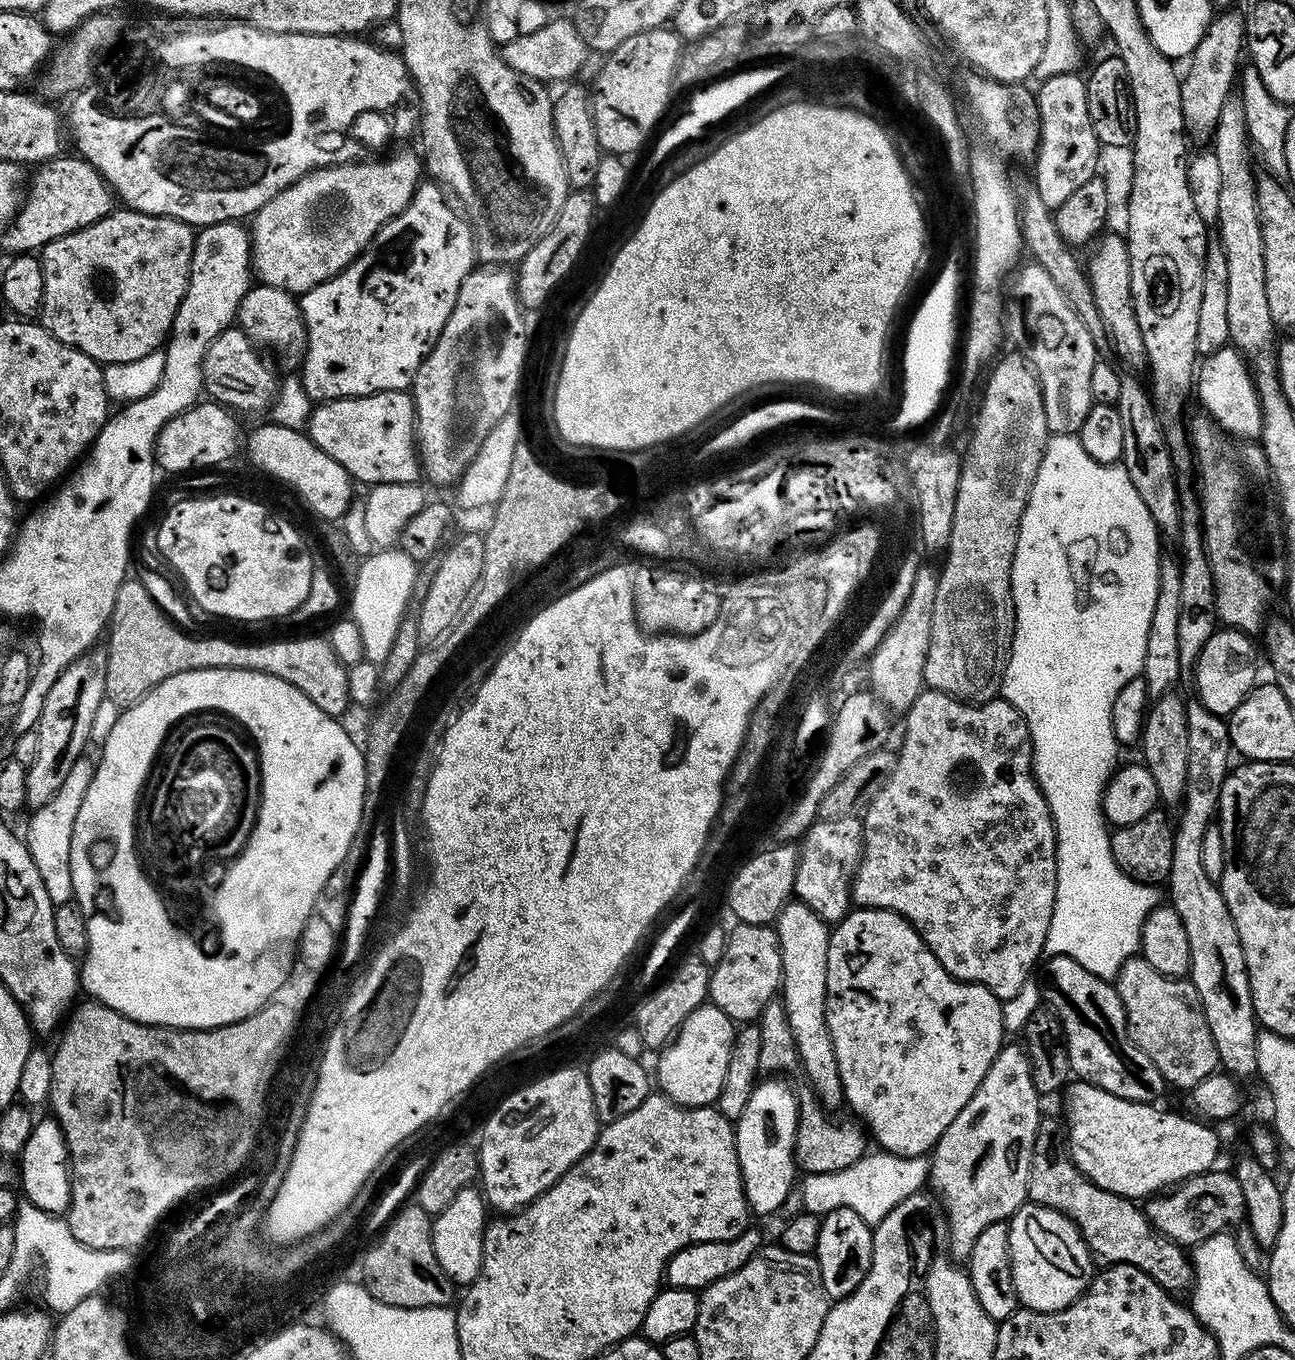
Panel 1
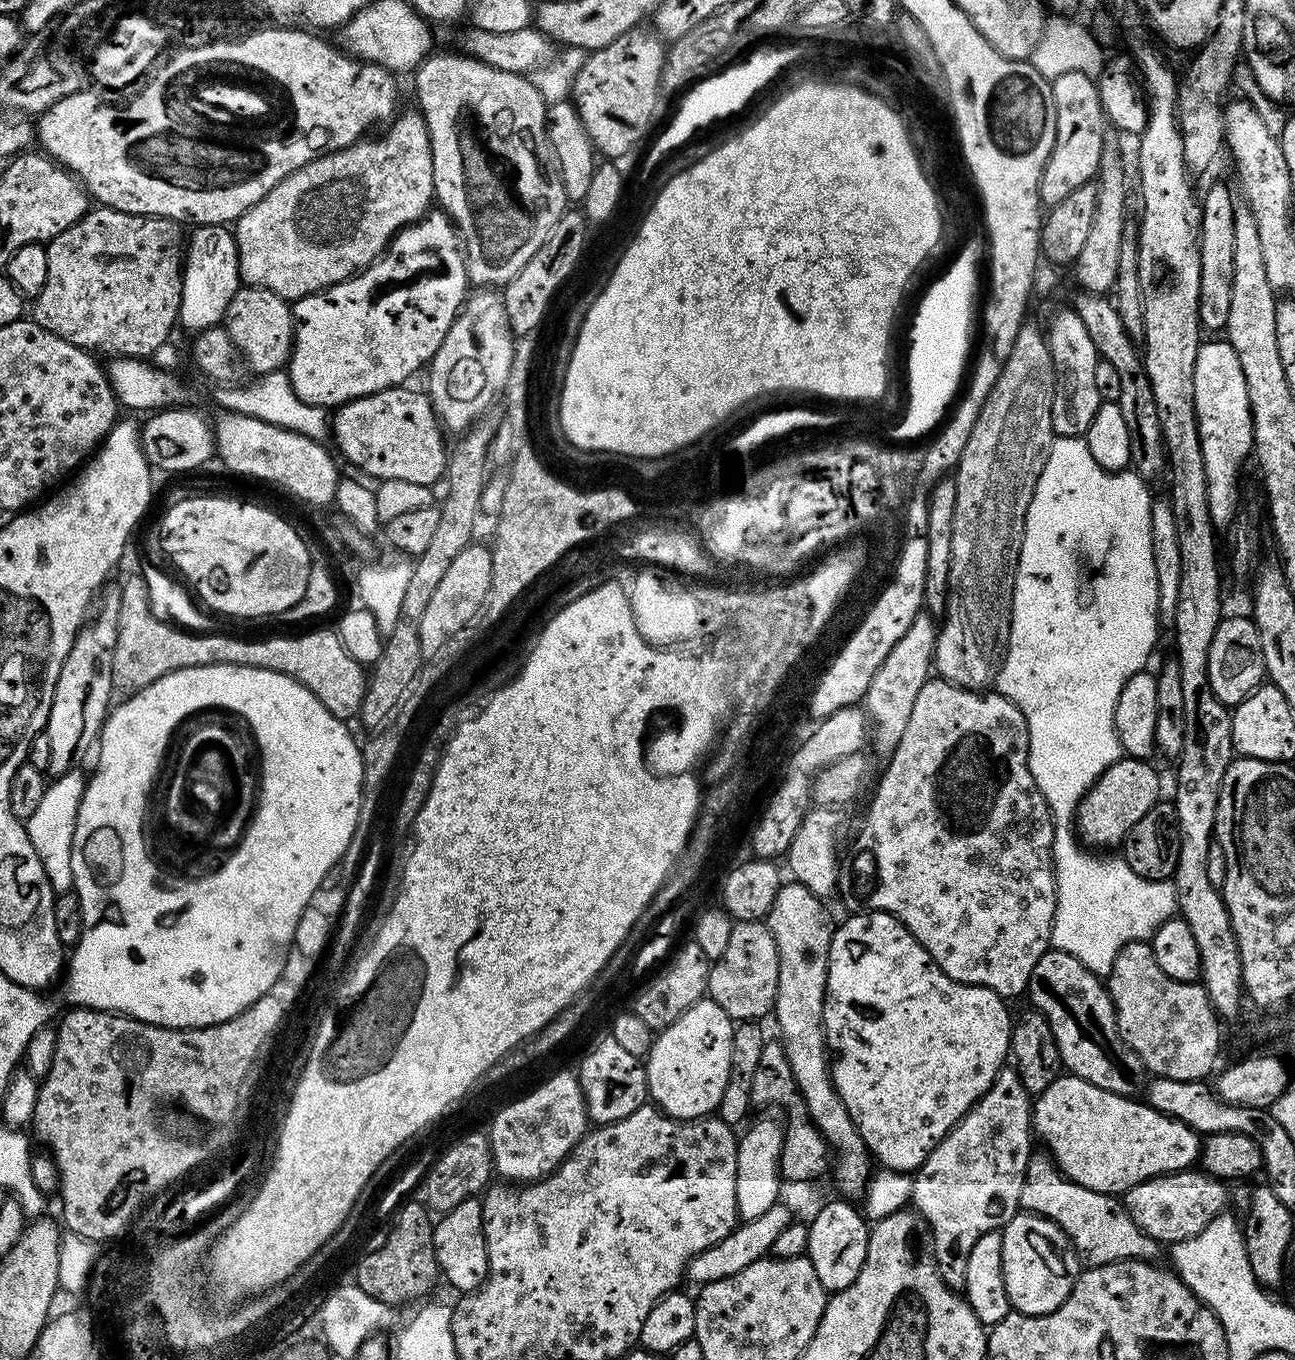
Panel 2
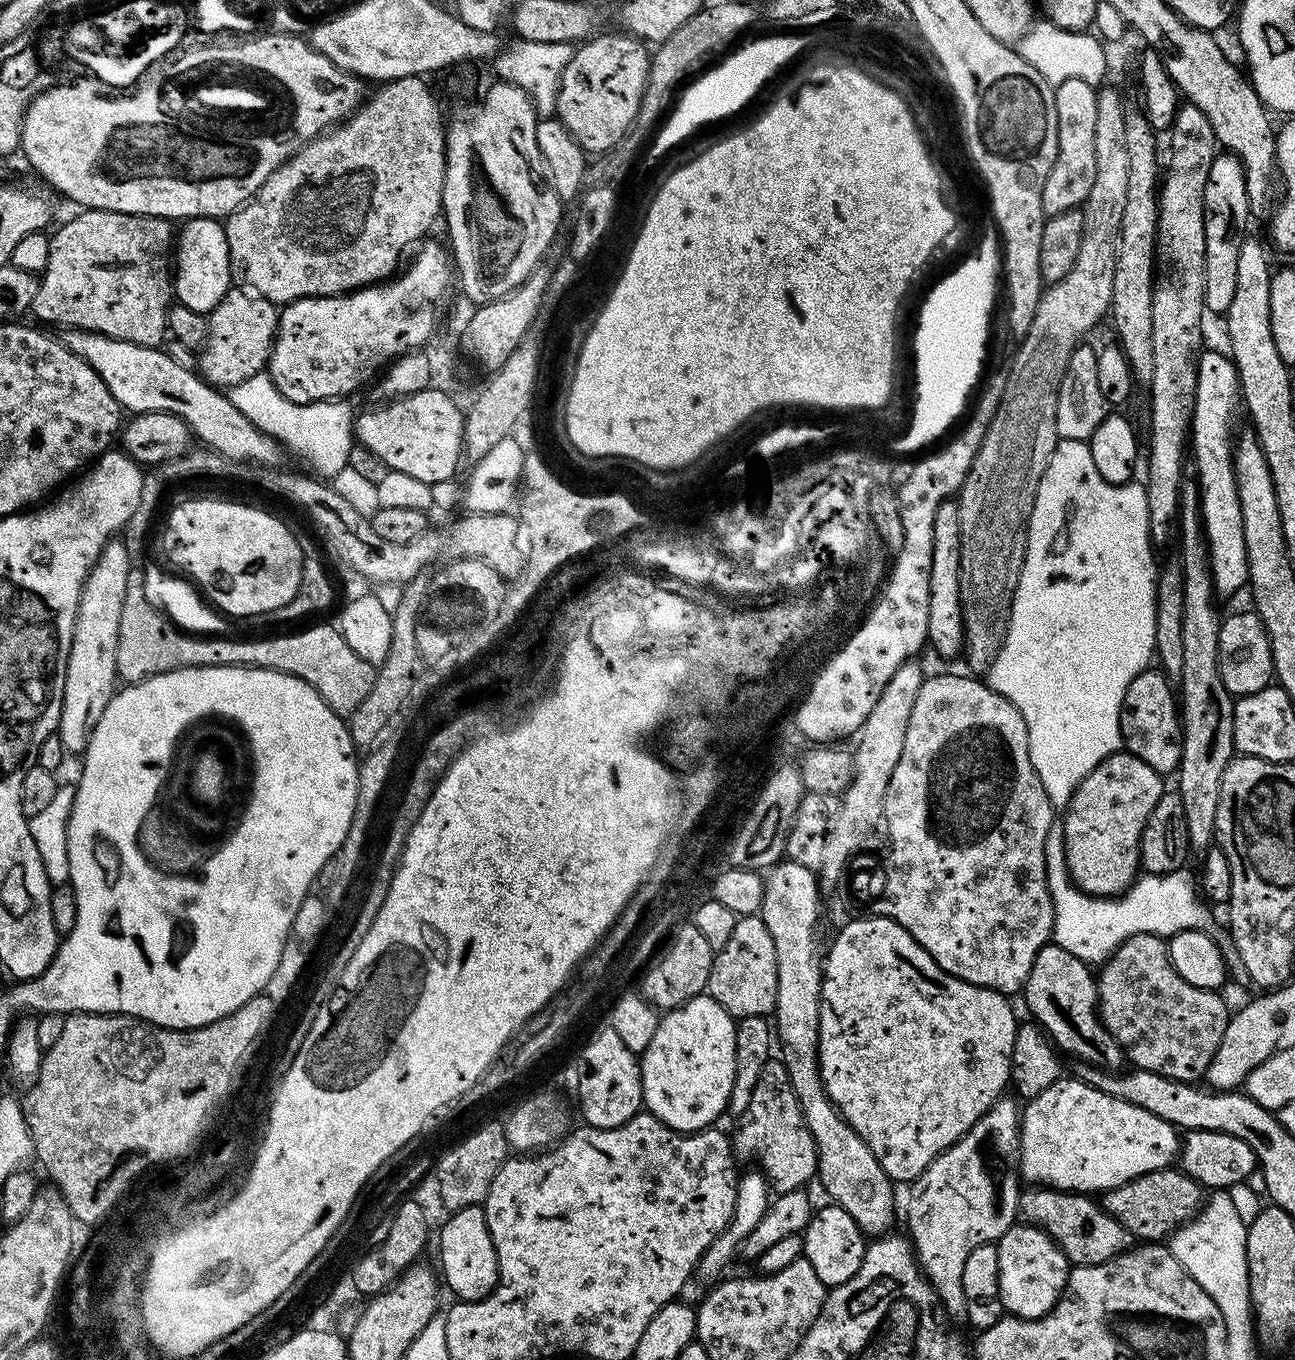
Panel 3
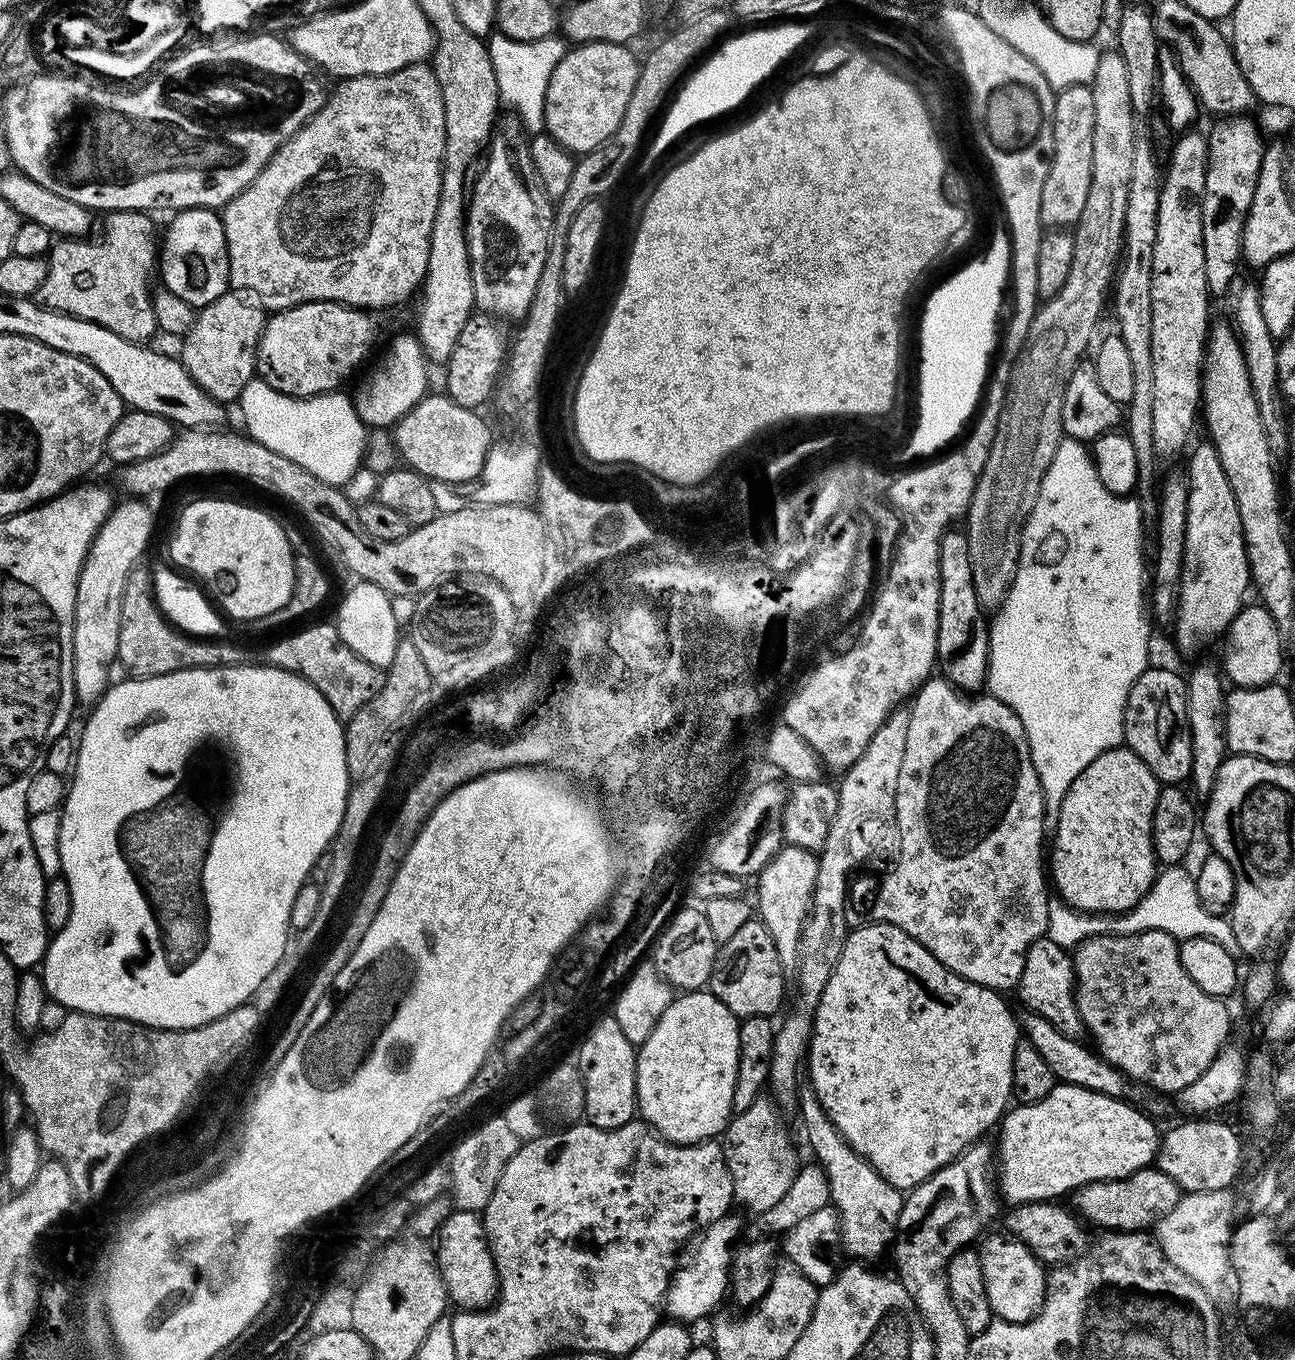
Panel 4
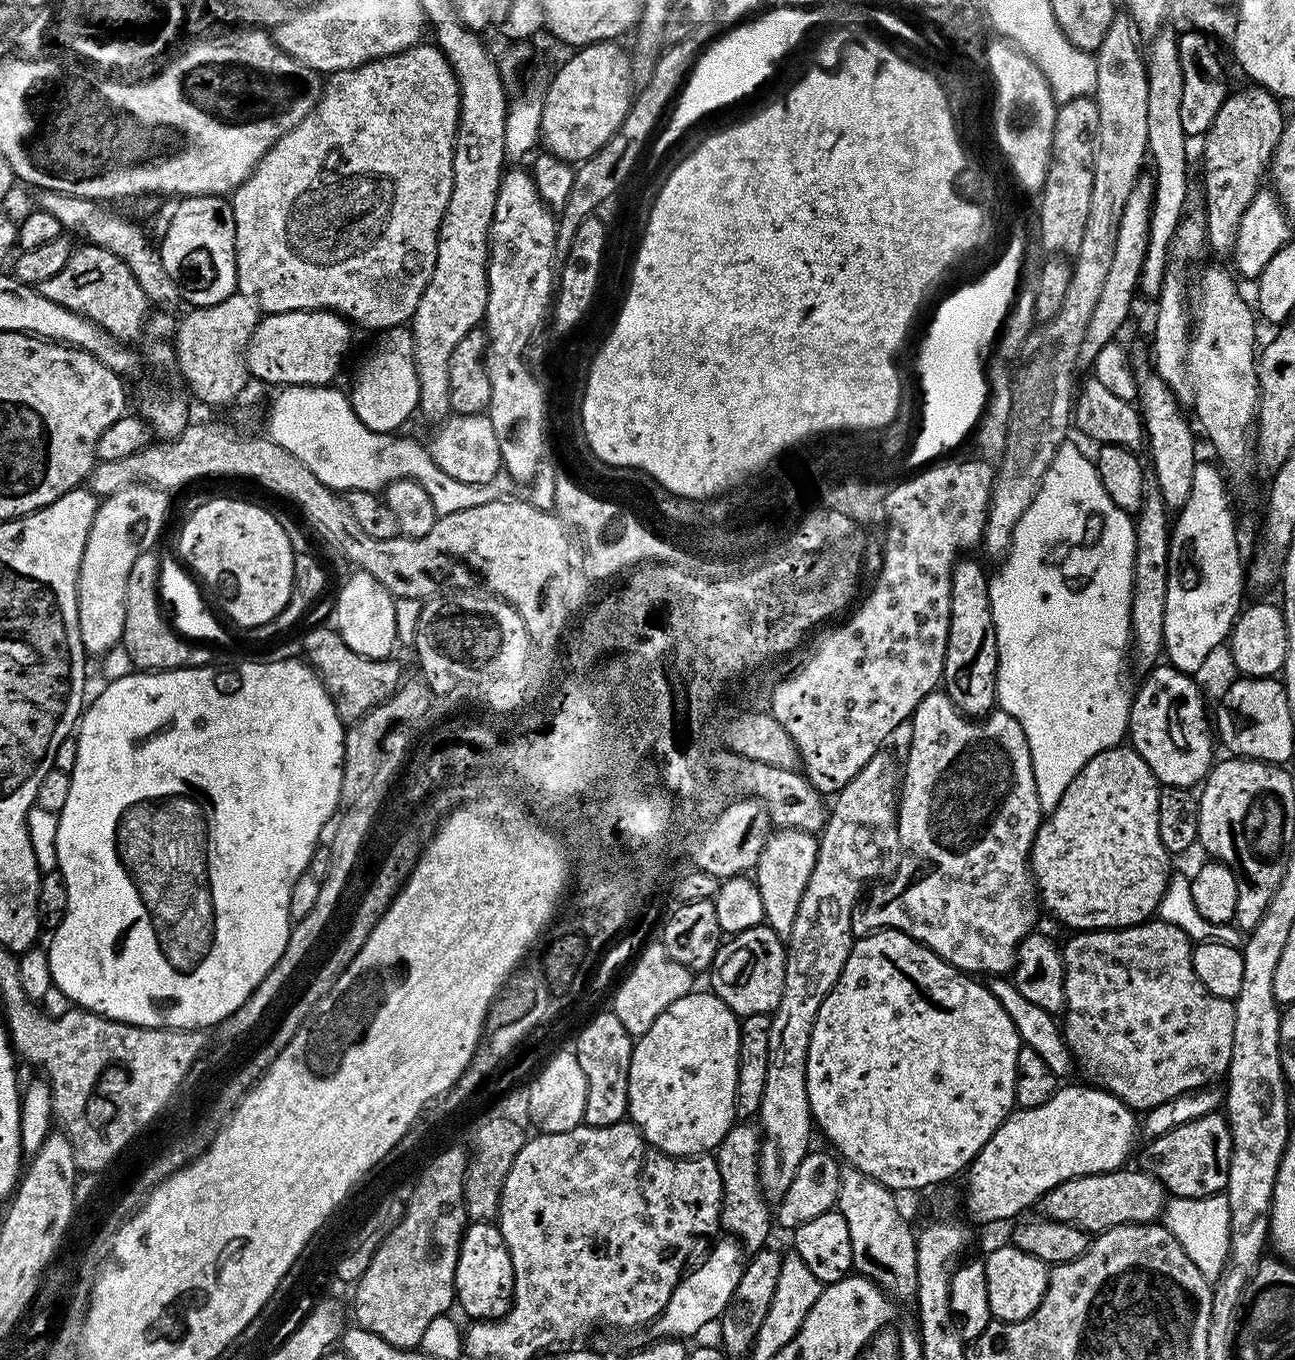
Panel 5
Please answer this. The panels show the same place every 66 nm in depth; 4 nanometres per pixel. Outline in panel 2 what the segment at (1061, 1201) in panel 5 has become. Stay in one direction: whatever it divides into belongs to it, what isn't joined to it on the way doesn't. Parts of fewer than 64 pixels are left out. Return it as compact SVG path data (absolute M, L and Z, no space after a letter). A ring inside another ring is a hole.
M1203 1170L1172 1172L1169 1176L1155 1176L1138 1186L1130 1186L1122 1194L1124 1209L1134 1218L1138 1230L1150 1234L1150 1238L1160 1241L1161 1245L1171 1246L1181 1240L1194 1238L1214 1218L1226 1212L1229 1185L1225 1181L1209 1176Z

